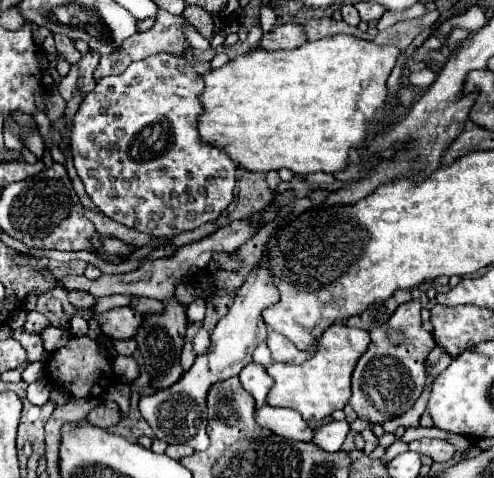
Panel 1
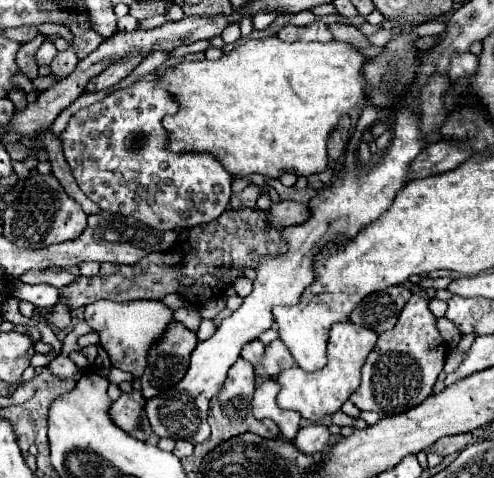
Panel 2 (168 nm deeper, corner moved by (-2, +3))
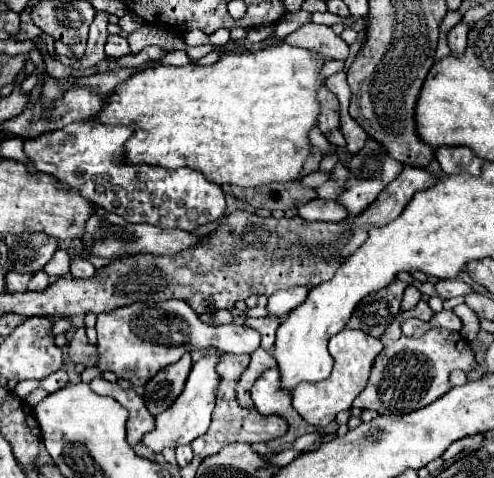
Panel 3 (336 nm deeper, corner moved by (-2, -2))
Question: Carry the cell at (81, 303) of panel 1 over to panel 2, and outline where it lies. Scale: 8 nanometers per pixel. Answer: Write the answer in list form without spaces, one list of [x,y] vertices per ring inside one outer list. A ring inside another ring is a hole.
[[[63,302],[55,304],[55,310],[49,310],[49,312],[39,310],[39,312],[41,312],[51,324],[55,324],[57,328],[67,328],[69,322],[71,322],[71,310],[69,310],[69,306],[63,304]]]

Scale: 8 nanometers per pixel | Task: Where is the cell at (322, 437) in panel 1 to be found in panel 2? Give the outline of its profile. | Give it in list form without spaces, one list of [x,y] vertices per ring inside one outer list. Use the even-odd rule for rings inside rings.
[[[323,424],[303,426],[295,438],[295,446],[305,454],[321,454],[329,446],[331,432]]]

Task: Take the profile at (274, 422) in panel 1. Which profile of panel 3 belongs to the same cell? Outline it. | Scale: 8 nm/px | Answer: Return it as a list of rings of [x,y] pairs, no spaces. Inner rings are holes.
[[[267,369],[263,377],[257,377],[253,389],[251,389],[251,399],[255,403],[255,409],[261,415],[283,415],[289,425],[297,427],[301,423],[299,413],[291,407],[291,395],[279,389],[279,371],[277,369]]]

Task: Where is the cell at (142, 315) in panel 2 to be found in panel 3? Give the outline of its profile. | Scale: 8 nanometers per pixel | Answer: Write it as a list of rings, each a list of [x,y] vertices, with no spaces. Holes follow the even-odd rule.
[[[185,301],[165,303],[131,303],[127,307],[113,309],[97,315],[97,369],[113,371],[119,379],[131,385],[145,385],[159,369],[179,361],[183,351],[217,349],[223,353],[253,353],[259,349],[259,333],[247,325],[209,325]]]

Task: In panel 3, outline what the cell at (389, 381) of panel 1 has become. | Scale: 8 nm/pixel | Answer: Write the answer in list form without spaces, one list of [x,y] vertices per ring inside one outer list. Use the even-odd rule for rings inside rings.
[[[425,299],[417,303],[415,309],[399,313],[395,321],[385,329],[381,341],[383,341],[383,351],[375,359],[375,365],[371,369],[371,377],[367,381],[367,387],[363,393],[353,401],[353,407],[359,409],[371,409],[377,411],[379,415],[405,415],[411,411],[417,411],[421,407],[427,407],[429,403],[437,401],[443,397],[449,389],[449,375],[455,369],[461,369],[465,373],[471,373],[475,369],[475,355],[467,339],[461,339],[457,331],[449,329],[439,329],[431,327],[425,335],[421,337],[405,337],[401,333],[401,323],[405,319],[417,317],[423,321],[431,321],[435,311],[429,307]]]

